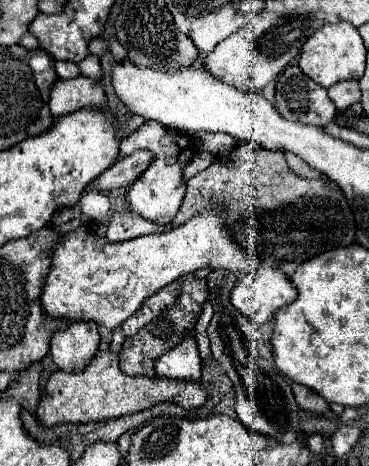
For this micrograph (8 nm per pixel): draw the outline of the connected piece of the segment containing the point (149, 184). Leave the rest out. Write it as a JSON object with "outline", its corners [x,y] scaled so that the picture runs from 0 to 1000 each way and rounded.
{"outline":[[[393,262],[377,279],[366,279],[360,288],[350,288],[333,305],[328,305],[328,335],[355,335],[371,322],[398,322],[409,326],[409,352],[404,361],[344,403],[339,429],[355,455],[388,464],[404,476],[420,481],[458,481],[485,442],[491,429],[501,421],[501,399],[491,391],[491,369],[501,361],[501,352],[523,339],[528,330],[528,300],[512,296],[507,288],[485,288],[485,283],[463,283],[458,275],[442,275],[431,262]]]}

